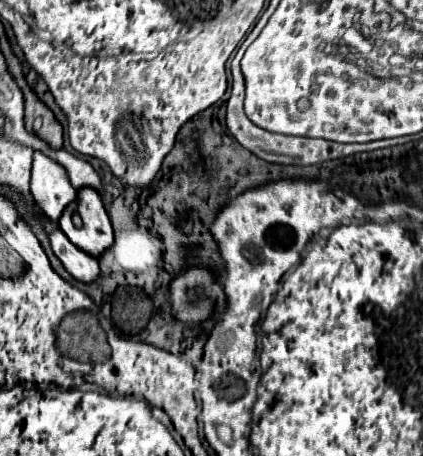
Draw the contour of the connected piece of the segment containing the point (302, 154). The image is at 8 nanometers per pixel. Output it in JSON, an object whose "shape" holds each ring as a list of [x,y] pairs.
{"shape":[[[241,52],[233,58],[231,62],[231,76],[233,76],[233,90],[231,90],[231,98],[227,102],[227,130],[233,134],[233,138],[247,148],[249,152],[253,152],[255,156],[259,156],[265,162],[275,162],[275,164],[319,164],[325,160],[333,160],[333,158],[345,158],[357,152],[367,152],[367,150],[377,150],[387,146],[393,146],[395,142],[391,140],[379,140],[379,142],[369,142],[369,144],[339,144],[339,142],[327,142],[321,138],[299,138],[299,136],[285,136],[285,134],[275,134],[275,132],[267,132],[259,126],[255,126],[243,112],[243,98],[245,98],[245,80],[239,68],[239,60],[241,60]]]}

